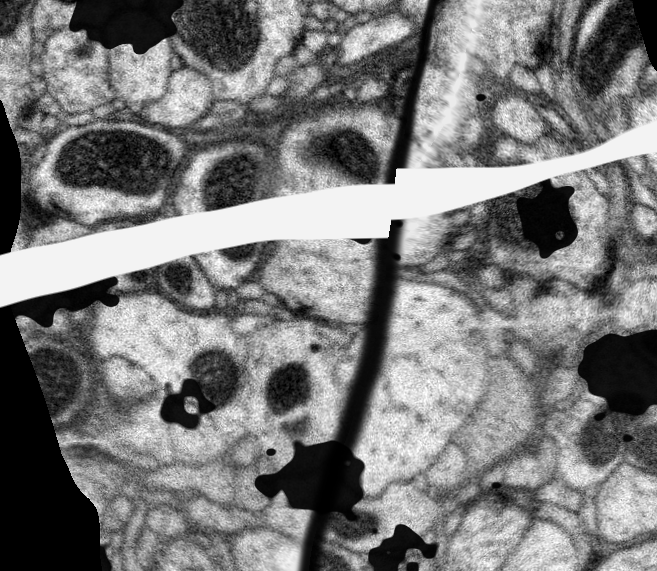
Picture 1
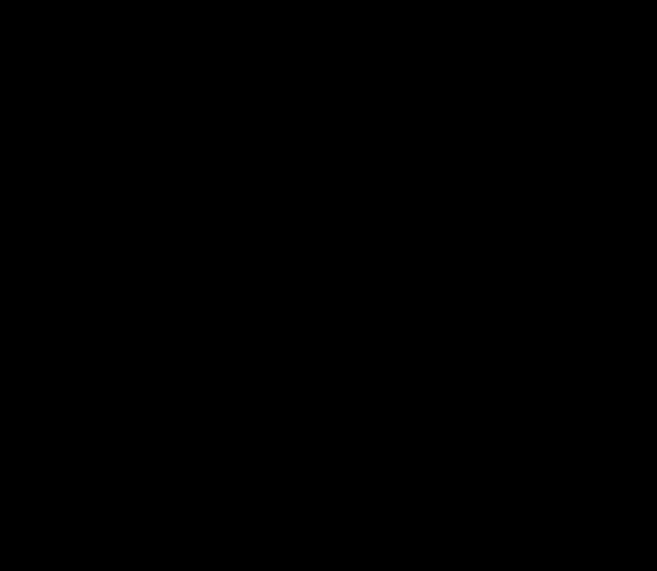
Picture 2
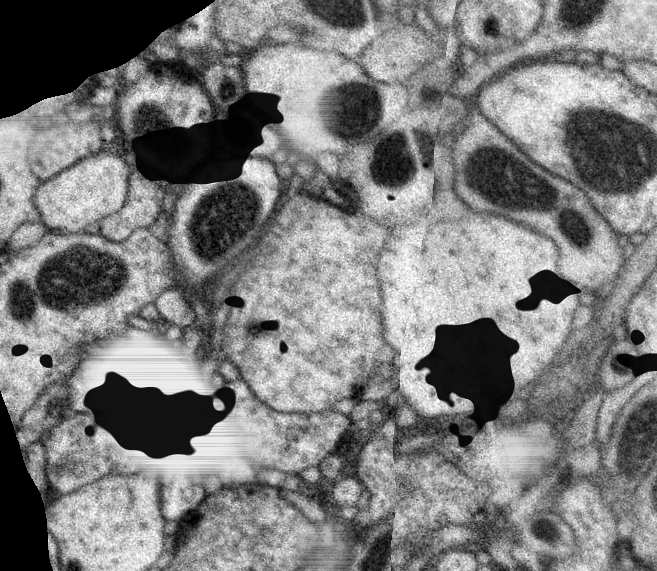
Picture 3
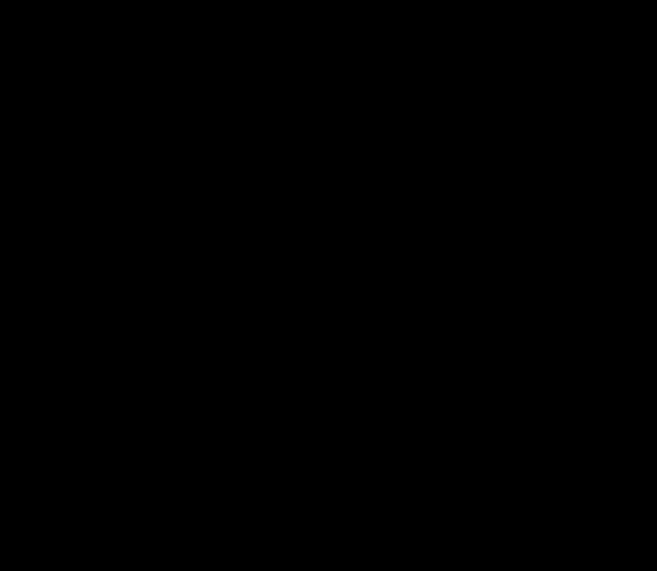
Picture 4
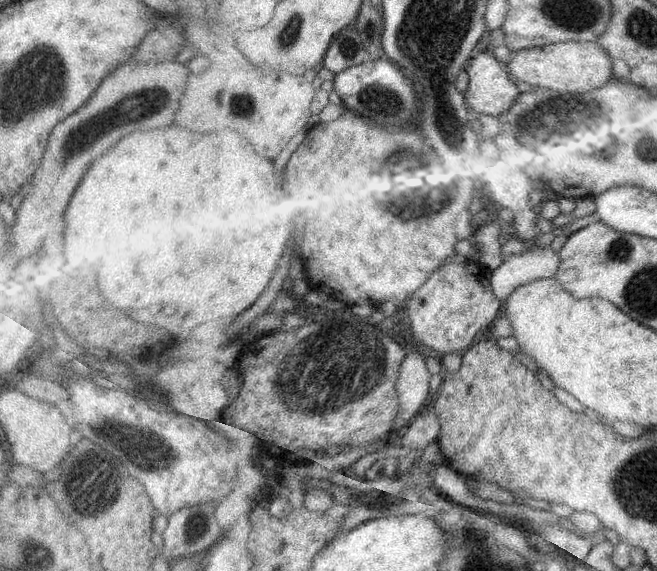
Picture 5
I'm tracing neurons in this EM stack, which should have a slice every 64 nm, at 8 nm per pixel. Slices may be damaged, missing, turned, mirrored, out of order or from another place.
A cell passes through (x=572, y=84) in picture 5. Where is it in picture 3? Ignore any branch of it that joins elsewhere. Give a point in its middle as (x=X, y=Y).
(x=91, y=189)

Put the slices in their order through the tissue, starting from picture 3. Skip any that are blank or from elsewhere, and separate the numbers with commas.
3, 1, 5

